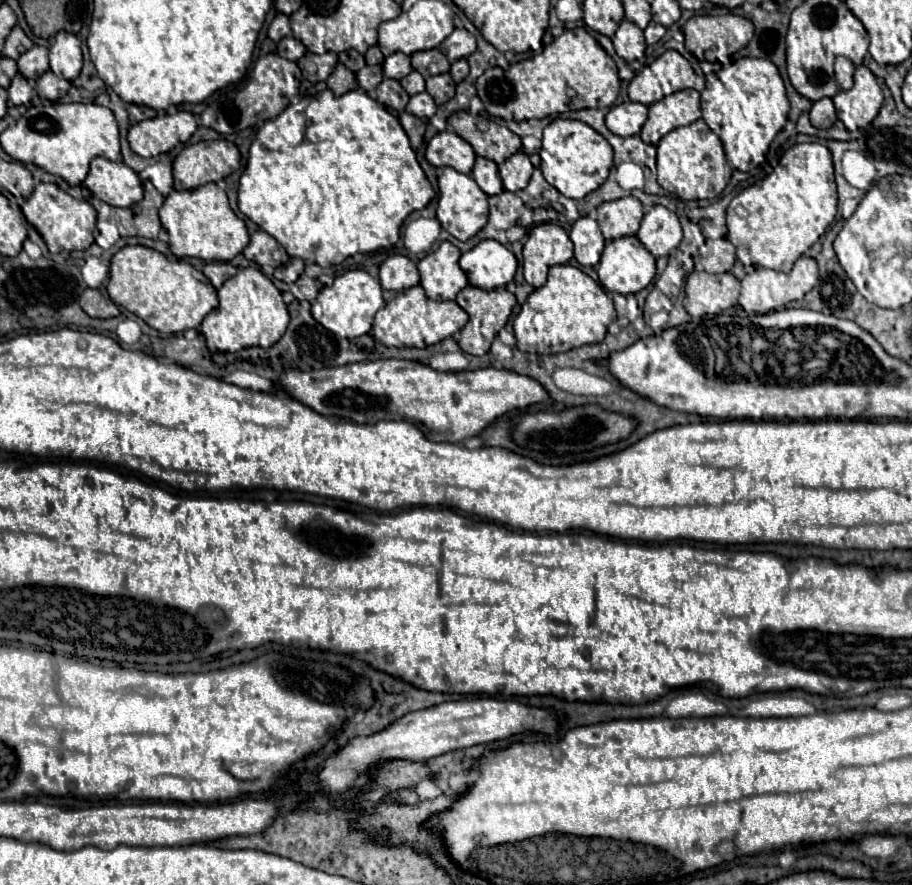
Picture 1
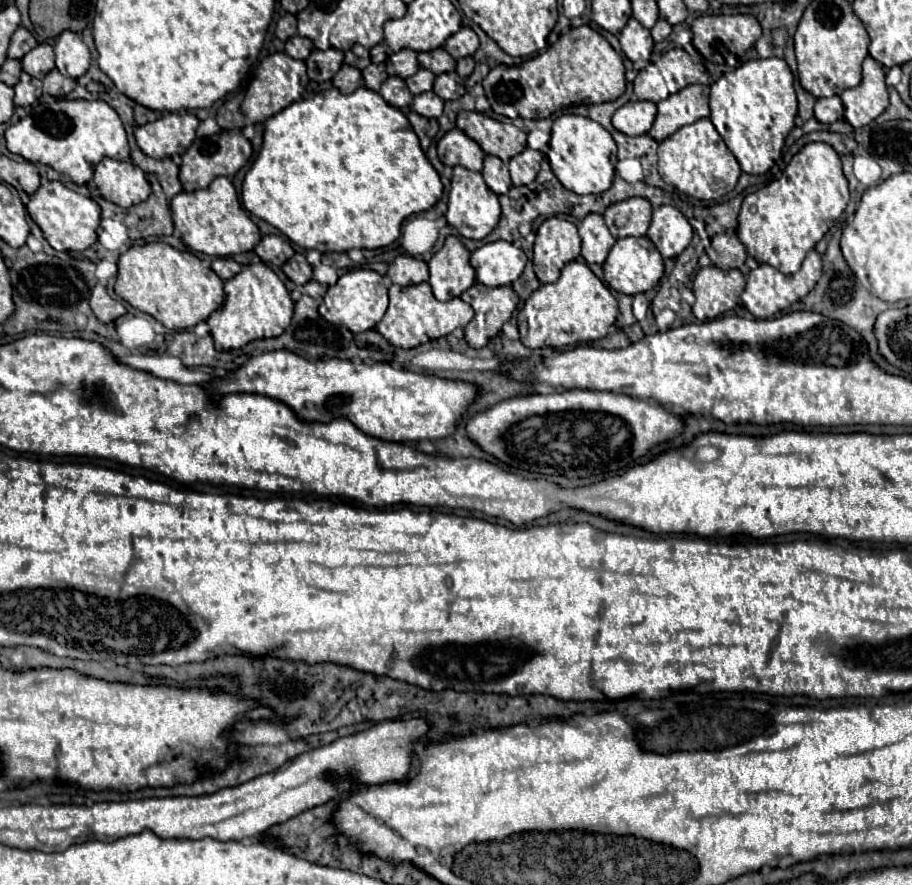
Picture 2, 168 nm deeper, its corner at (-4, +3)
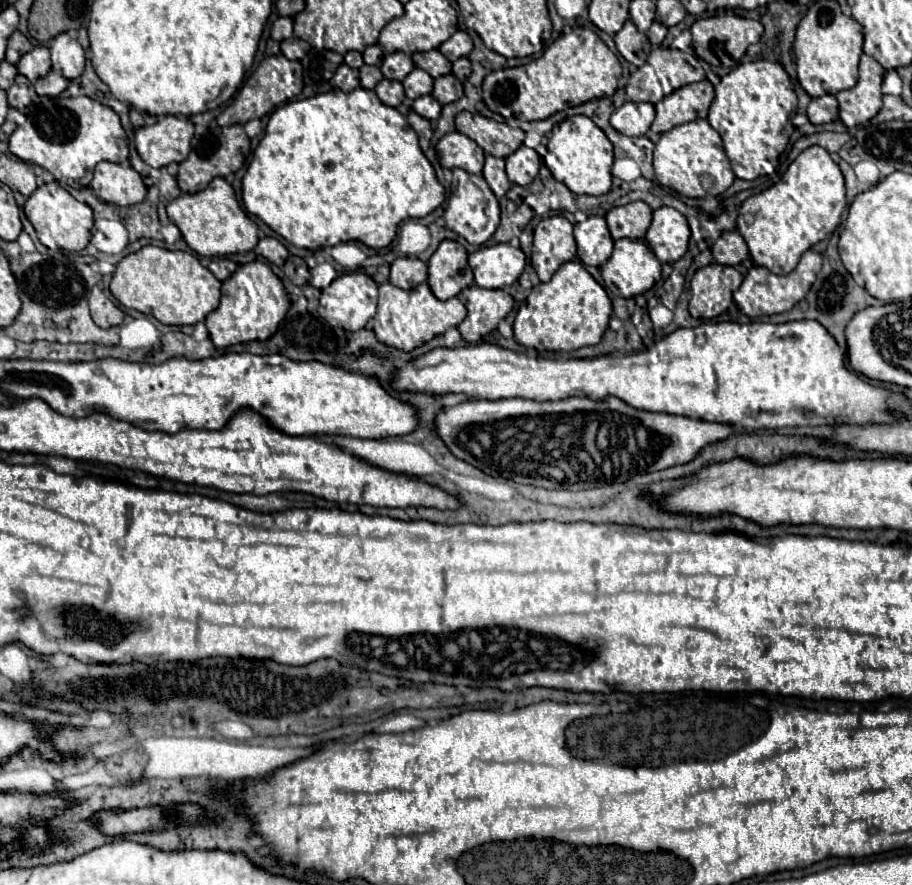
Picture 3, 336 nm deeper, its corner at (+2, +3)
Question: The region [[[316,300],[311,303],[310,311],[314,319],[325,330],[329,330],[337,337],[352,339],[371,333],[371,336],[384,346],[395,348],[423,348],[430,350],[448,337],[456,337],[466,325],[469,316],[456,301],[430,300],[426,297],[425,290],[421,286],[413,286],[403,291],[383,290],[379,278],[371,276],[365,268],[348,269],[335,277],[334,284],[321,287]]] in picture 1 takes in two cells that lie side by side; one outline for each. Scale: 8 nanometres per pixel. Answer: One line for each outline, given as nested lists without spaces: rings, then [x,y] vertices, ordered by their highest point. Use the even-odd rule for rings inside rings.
[[[364,267],[348,269],[336,276],[334,284],[321,287],[317,297],[311,303],[310,314],[324,326],[325,330],[349,341],[371,333],[376,312],[384,305],[380,279],[371,276]]]
[[[420,285],[403,291],[383,290],[383,299],[384,305],[376,312],[371,336],[388,347],[430,350],[445,338],[458,336],[469,319],[456,301],[430,300]]]

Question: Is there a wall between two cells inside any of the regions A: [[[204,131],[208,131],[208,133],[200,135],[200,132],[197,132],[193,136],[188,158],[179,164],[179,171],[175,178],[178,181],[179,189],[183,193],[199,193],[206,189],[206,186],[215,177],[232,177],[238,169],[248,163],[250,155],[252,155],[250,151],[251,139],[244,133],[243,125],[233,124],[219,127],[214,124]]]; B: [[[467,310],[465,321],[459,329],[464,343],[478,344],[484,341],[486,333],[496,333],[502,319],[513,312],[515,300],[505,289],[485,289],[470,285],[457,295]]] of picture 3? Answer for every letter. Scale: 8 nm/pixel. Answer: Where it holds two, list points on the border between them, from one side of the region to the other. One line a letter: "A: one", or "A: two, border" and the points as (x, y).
A: one
B: one

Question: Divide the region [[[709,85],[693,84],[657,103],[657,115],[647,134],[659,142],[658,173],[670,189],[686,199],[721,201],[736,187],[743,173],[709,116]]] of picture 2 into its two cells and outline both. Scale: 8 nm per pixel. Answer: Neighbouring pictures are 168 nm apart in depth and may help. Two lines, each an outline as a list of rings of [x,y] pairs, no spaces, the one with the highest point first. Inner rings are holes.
[[[693,84],[657,103],[657,115],[647,134],[661,142],[681,127],[709,117],[709,85]]]
[[[709,117],[702,118],[691,125],[681,127],[672,135],[659,142],[658,173],[670,189],[678,191],[686,199],[721,201],[727,193],[736,187],[743,173],[730,149],[716,131]]]

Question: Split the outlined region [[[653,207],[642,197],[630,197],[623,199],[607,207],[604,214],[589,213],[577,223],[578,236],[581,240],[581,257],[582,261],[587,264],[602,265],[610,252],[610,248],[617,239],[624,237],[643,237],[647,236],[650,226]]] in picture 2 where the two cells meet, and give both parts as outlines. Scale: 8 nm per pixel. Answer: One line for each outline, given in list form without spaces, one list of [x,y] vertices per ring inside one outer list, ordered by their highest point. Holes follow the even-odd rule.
[[[642,197],[623,199],[607,207],[603,218],[616,239],[647,236],[653,207]]]
[[[589,213],[577,223],[577,231],[581,240],[582,261],[603,266],[610,248],[617,241],[606,227],[603,214]]]

